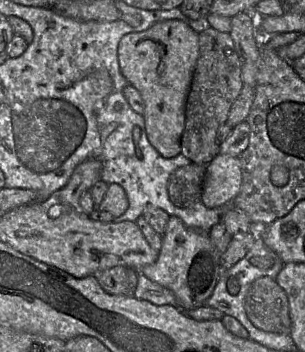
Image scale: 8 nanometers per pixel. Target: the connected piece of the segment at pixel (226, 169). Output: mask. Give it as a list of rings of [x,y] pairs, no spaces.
[[[219,153],[206,165],[201,202],[207,208],[229,209],[240,191],[241,183],[239,157]]]

